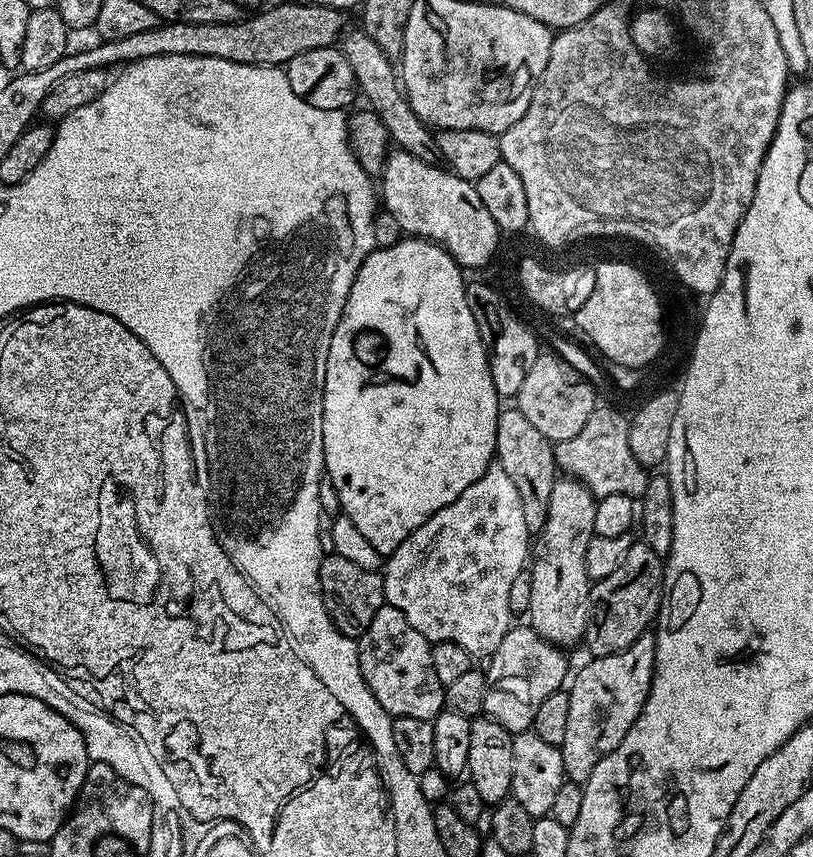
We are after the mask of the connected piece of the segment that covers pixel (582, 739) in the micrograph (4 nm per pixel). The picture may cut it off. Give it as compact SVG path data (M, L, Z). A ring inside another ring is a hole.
M655 635L639 636L626 650L589 659L589 664L573 675L567 689L570 715L566 717L566 738L558 745L564 775L571 783L583 786L594 774L594 766L606 758L626 738L648 697L656 665Z

